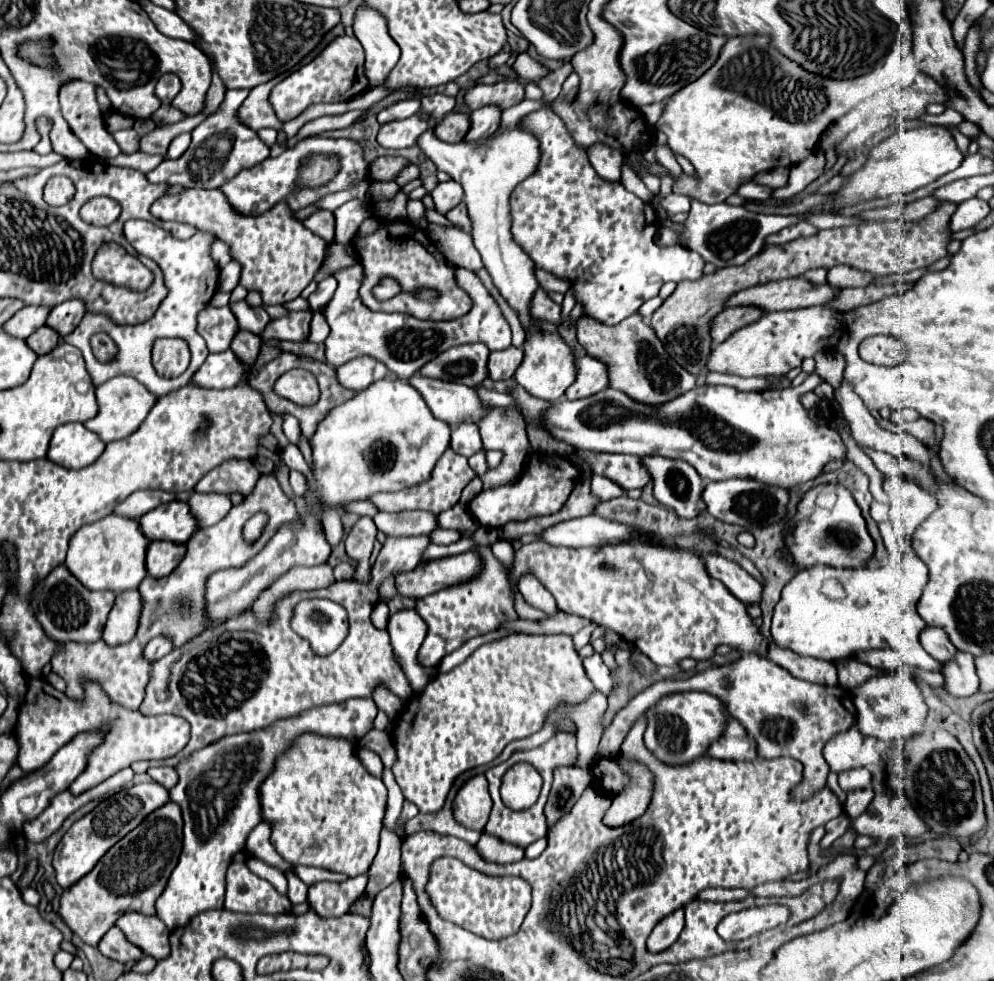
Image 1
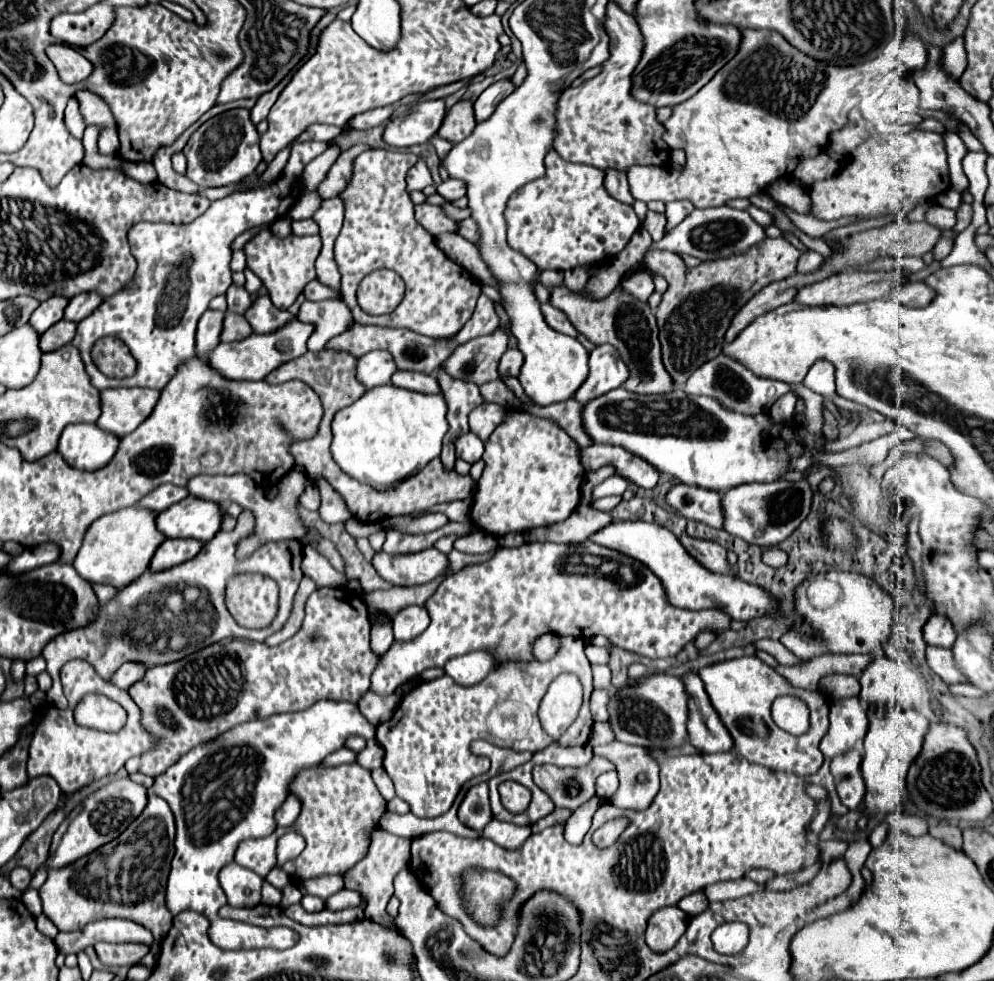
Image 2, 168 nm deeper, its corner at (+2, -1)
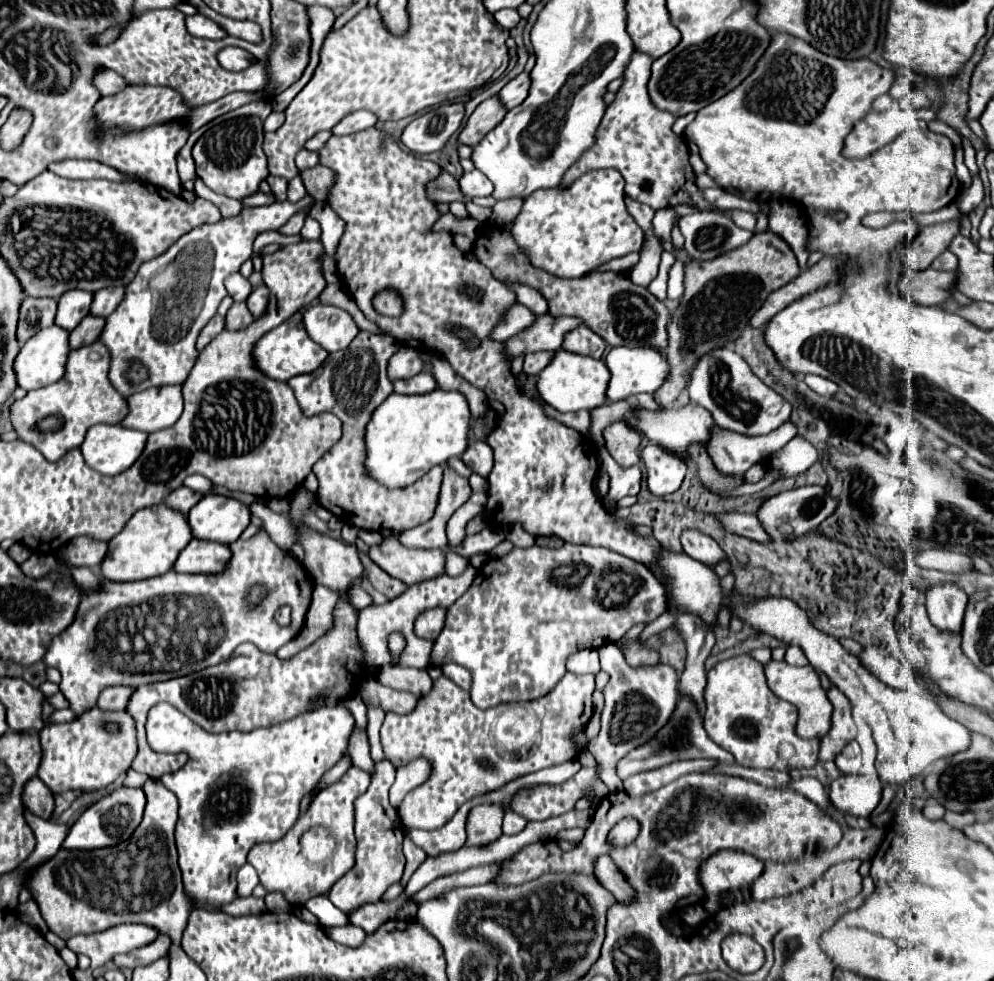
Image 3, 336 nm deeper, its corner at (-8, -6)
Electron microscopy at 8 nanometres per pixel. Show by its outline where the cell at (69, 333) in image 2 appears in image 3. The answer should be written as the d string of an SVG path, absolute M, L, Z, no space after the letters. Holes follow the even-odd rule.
M85 316L81 320L81 324L69 334L69 348L75 350L75 348L81 348L81 346L87 346L87 344L93 344L101 330L105 326L105 320L103 318L95 318L95 316Z

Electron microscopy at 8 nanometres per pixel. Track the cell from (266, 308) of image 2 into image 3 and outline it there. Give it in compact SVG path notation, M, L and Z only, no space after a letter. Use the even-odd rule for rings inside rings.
M259 286L251 292L251 298L247 298L247 308L255 318L261 318L267 312L269 306L269 290L267 286Z

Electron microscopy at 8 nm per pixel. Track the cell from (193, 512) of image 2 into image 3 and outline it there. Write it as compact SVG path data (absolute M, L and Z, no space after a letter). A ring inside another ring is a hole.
M207 494L187 514L193 538L231 544L247 528L251 512L239 500Z

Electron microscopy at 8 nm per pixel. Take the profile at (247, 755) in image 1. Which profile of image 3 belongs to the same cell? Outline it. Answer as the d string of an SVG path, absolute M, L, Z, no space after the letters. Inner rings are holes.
M163 702L149 710L145 728L147 742L156 752L189 754L187 766L165 774L161 782L179 800L175 840L185 894L199 910L221 912L221 906L237 898L235 876L245 864L249 848L259 842L275 842L293 828L303 794L347 752L355 718L349 708L335 706L251 732L209 734ZM271 776L283 778L283 786L277 788Z

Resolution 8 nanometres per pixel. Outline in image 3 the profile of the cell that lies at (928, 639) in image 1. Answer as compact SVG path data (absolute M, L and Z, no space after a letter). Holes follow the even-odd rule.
M939 584L927 590L927 614L933 626L943 632L961 632L967 594L953 584Z

